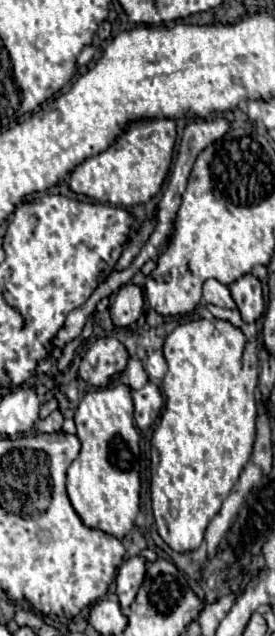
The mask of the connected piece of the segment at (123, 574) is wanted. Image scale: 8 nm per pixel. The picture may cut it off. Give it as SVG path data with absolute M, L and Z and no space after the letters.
M132 556L120 566L116 576L116 594L122 610L128 610L130 604L134 602L138 588L146 576L146 568L148 568L148 560L142 556Z

